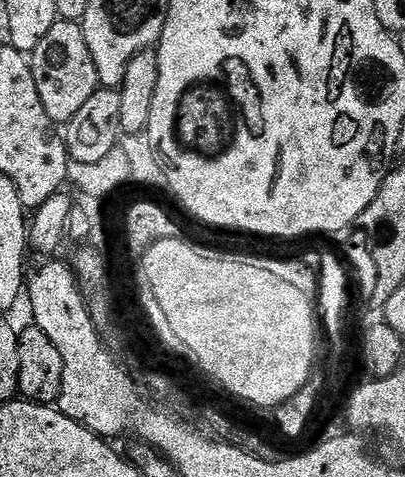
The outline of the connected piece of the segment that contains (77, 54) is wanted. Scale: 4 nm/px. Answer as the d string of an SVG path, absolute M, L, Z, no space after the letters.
M58 20L39 40L39 48L31 52L31 65L35 76L35 88L39 88L39 100L43 100L43 109L47 112L50 123L64 124L95 96L99 88L95 60L91 60L91 52L87 48L87 40L83 40L80 22Z

